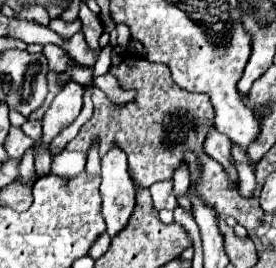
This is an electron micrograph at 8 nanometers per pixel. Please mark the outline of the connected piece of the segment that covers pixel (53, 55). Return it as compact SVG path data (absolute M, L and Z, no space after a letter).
M47 44L43 47L43 54L48 60L49 71L62 73L67 70L71 60L66 52L57 45Z

